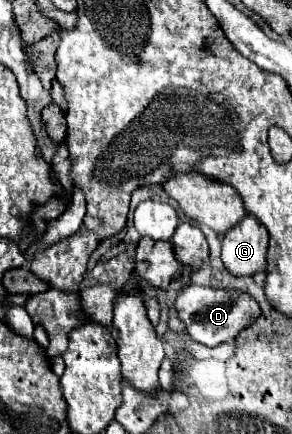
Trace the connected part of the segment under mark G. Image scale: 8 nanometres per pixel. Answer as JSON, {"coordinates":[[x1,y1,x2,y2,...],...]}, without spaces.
{"coordinates":[[246,216,226,232,222,240,222,262,236,276,252,276,266,266,268,232,254,218]]}

